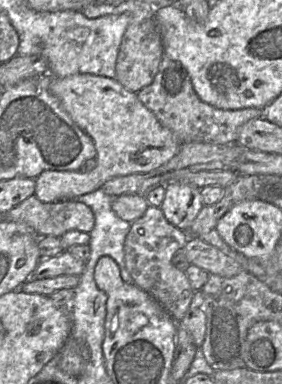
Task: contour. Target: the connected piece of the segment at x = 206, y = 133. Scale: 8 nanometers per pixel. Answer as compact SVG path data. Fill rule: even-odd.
M163 57L152 83L142 88L136 95L139 101L155 115L160 124L174 134L180 144L236 143L239 128L247 121L264 115L264 109L219 109L203 102L194 91L184 66L167 57Z

